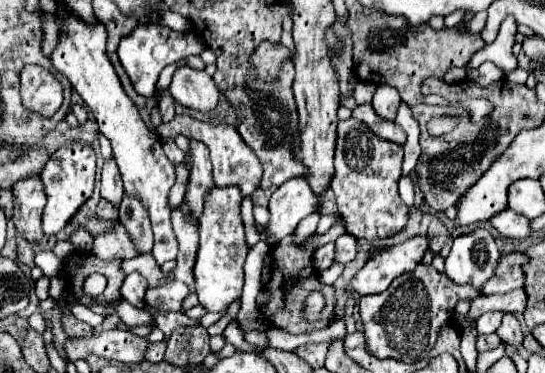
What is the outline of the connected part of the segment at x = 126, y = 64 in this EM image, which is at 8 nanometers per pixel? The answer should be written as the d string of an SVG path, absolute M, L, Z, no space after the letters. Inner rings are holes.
M137 25L137 29L129 37L121 39L117 55L119 55L119 61L125 69L125 73L129 75L135 91L143 97L153 97L155 83L157 83L157 77L163 67L167 67L179 59L185 59L189 55L201 55L203 49L207 49L207 45L205 45L205 41L201 41L201 37L197 33L177 33L165 25Z

